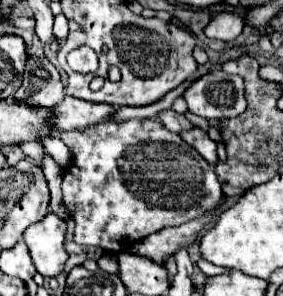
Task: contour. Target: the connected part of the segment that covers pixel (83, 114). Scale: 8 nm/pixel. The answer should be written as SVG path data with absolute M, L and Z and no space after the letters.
M65 97L57 107L53 107L53 119L57 117L57 129L53 127L53 135L59 137L63 131L87 129L97 125L113 115L113 107L107 103L89 103L77 97Z

